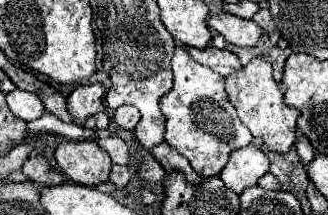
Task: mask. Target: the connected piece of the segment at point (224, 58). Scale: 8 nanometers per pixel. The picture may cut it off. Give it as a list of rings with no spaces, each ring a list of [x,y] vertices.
[[[207,46],[205,50],[199,50],[199,48],[187,48],[187,50],[195,62],[211,68],[213,72],[217,72],[221,76],[229,76],[231,72],[239,72],[239,68],[243,68],[239,58],[227,48],[219,50],[215,46]]]

